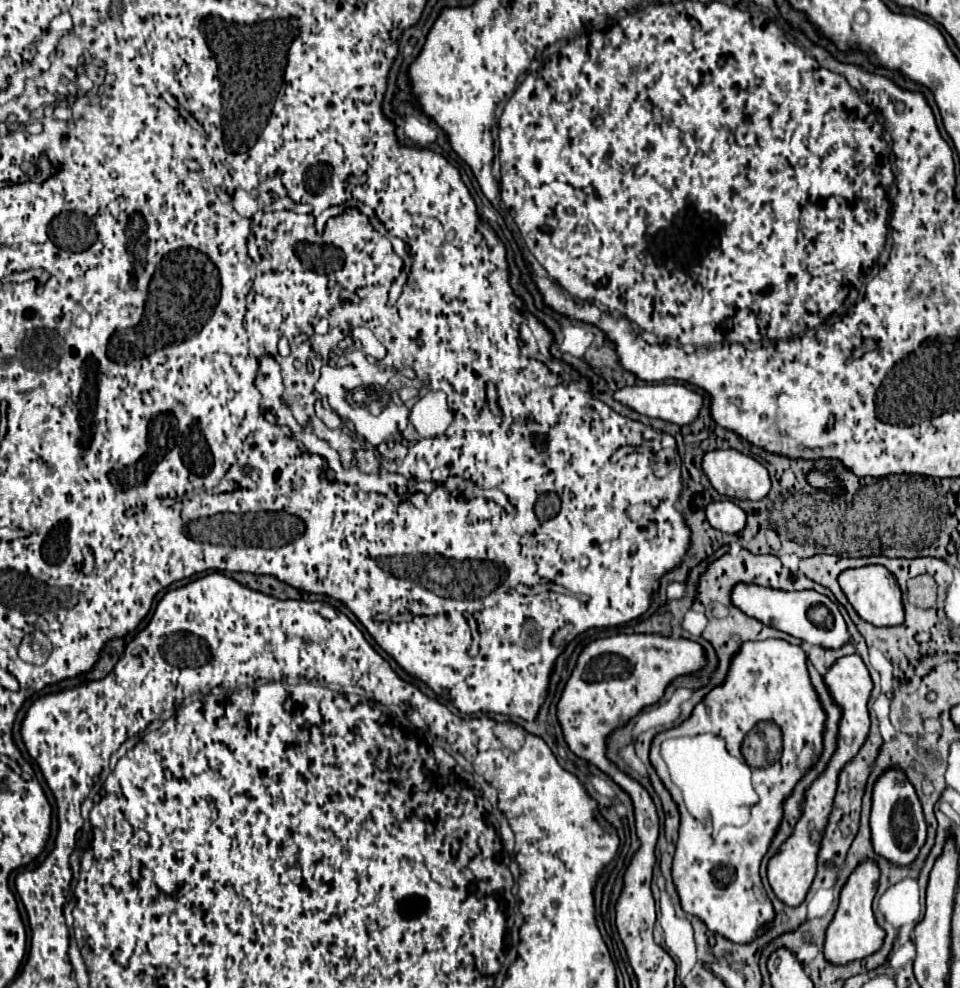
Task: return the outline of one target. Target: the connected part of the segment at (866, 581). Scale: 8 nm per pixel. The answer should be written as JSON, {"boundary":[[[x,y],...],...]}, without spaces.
{"boundary":[[[864,566],[846,570],[838,578],[846,598],[858,612],[858,616],[874,626],[898,626],[904,622],[904,604],[902,604],[902,590],[898,586],[898,580],[892,572],[888,572],[884,566]]]}

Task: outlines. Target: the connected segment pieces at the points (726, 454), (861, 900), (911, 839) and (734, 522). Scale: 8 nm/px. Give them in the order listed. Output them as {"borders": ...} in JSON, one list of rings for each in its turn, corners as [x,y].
{"borders":[[[[712,450],[704,454],[704,472],[718,494],[738,500],[762,500],[770,492],[768,470],[738,450]]],[[[866,860],[852,872],[846,886],[842,888],[840,904],[834,914],[834,920],[830,922],[830,926],[826,930],[826,942],[824,942],[824,956],[832,966],[846,966],[846,964],[850,964],[854,960],[862,960],[882,948],[886,932],[876,924],[876,918],[872,912],[872,900],[878,890],[878,876],[880,876],[880,870],[878,870],[876,862]]],[[[888,770],[876,782],[870,828],[872,828],[874,852],[884,856],[894,866],[910,866],[918,858],[920,848],[926,842],[926,822],[920,800],[908,778],[904,778],[902,770]]],[[[730,500],[712,502],[712,506],[706,510],[706,516],[712,528],[726,534],[738,534],[746,526],[746,512]]]]}

